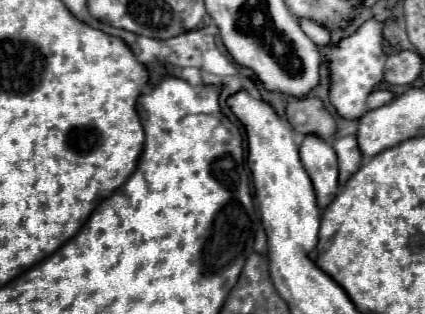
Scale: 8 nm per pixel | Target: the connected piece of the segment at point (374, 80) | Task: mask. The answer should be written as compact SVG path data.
M367 20L355 34L343 38L339 46L327 46L321 48L321 52L331 60L331 102L343 118L361 118L365 112L385 106L393 100L393 94L379 86L387 60L379 22Z

